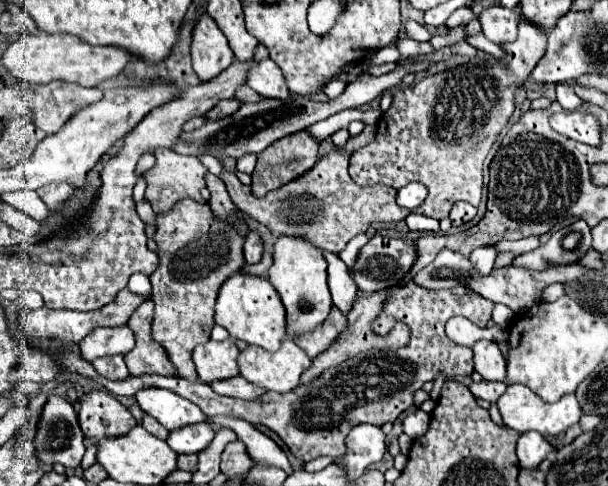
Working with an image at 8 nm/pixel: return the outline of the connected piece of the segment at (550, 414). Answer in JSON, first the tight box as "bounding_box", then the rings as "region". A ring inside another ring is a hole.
{"bounding_box":[497,383,581,435],"region":[[[515,383],[515,385],[509,385],[507,391],[499,397],[497,401],[497,407],[501,411],[501,417],[505,421],[507,427],[519,431],[519,433],[527,433],[527,431],[537,431],[541,435],[561,435],[565,433],[567,427],[579,423],[581,419],[581,407],[575,399],[575,395],[563,395],[559,401],[555,403],[545,403],[539,395],[535,395],[529,387],[521,385],[521,383]]]}

